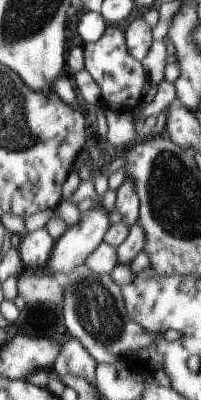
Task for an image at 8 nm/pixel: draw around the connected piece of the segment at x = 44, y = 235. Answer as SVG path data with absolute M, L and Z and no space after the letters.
M45 228L28 232L21 237L21 243L17 251L26 270L40 272L51 257L55 240Z

